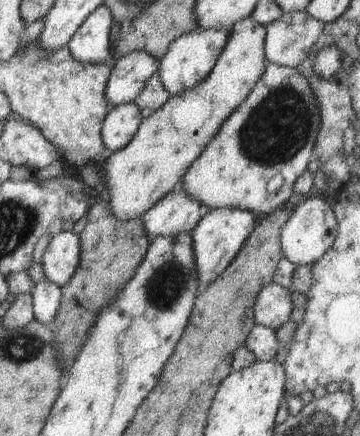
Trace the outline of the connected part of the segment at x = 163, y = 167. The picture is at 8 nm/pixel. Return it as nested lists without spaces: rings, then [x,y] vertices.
[[[251,16],[244,20],[238,21],[230,28],[228,40],[219,54],[216,64],[211,68],[210,74],[194,88],[185,90],[184,92],[170,96],[168,102],[163,104],[154,114],[142,119],[139,129],[136,131],[134,138],[122,149],[113,152],[106,162],[106,191],[105,201],[109,204],[109,212],[113,213],[113,218],[119,221],[129,221],[141,217],[151,206],[154,206],[163,196],[166,196],[170,191],[178,188],[186,169],[200,156],[202,149],[210,142],[215,132],[222,124],[223,120],[250,94],[250,89],[257,83],[258,77],[264,72],[268,60],[265,55],[265,26],[262,26],[258,21],[255,21]]]

